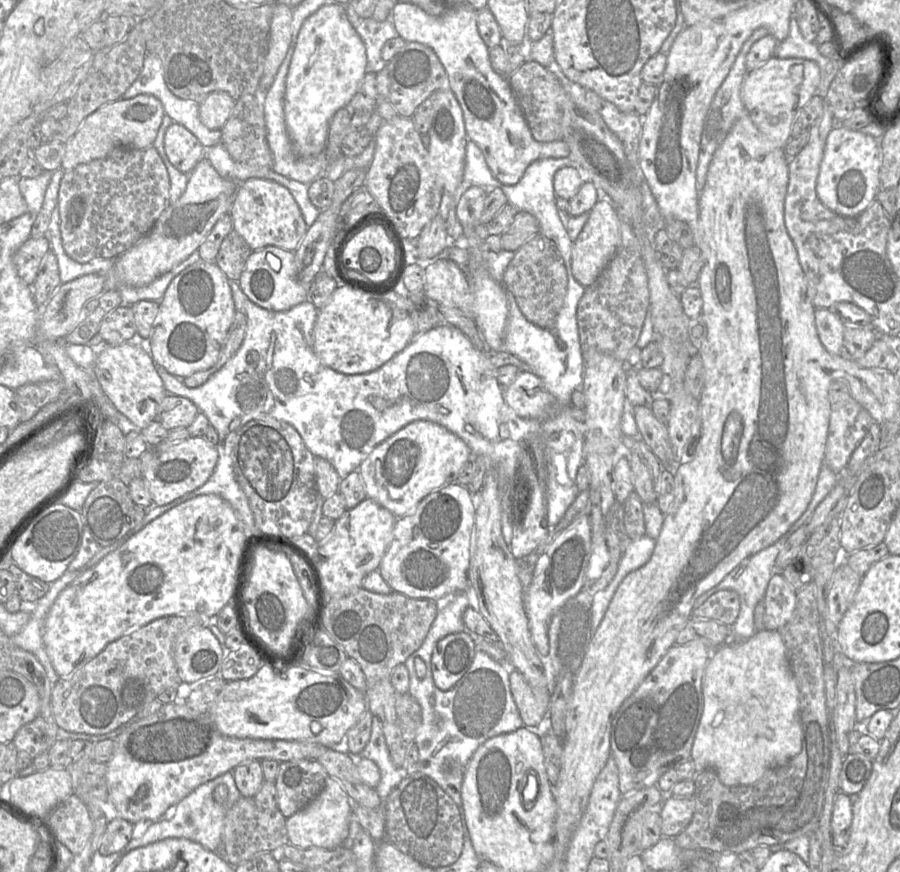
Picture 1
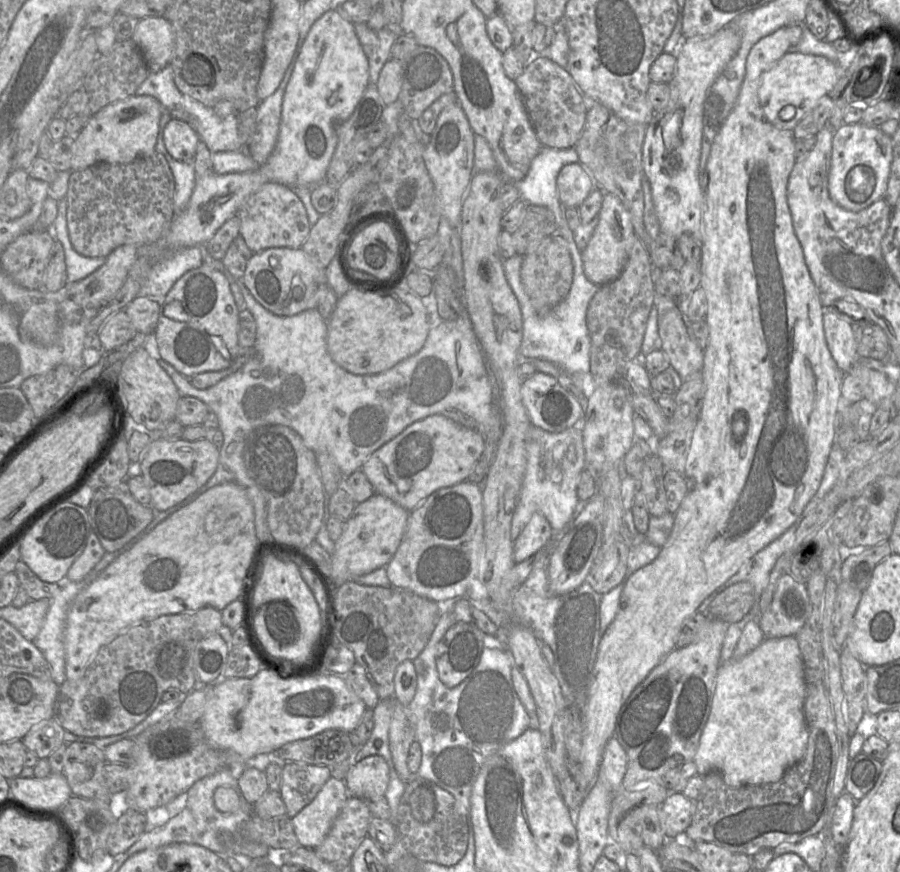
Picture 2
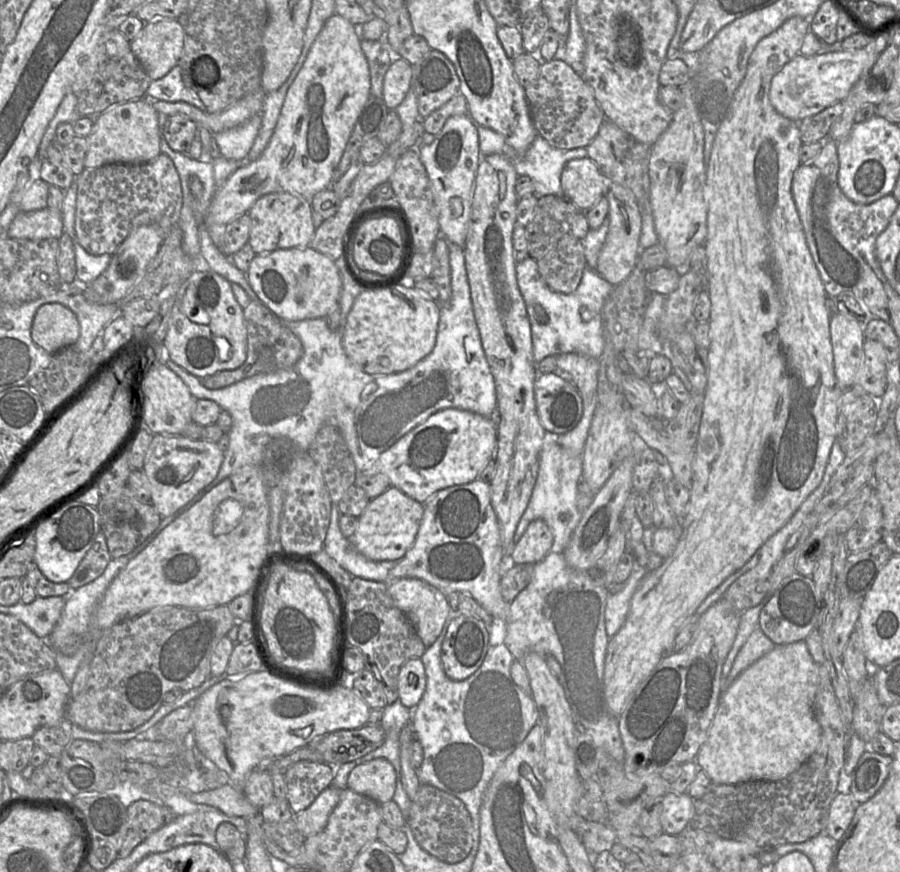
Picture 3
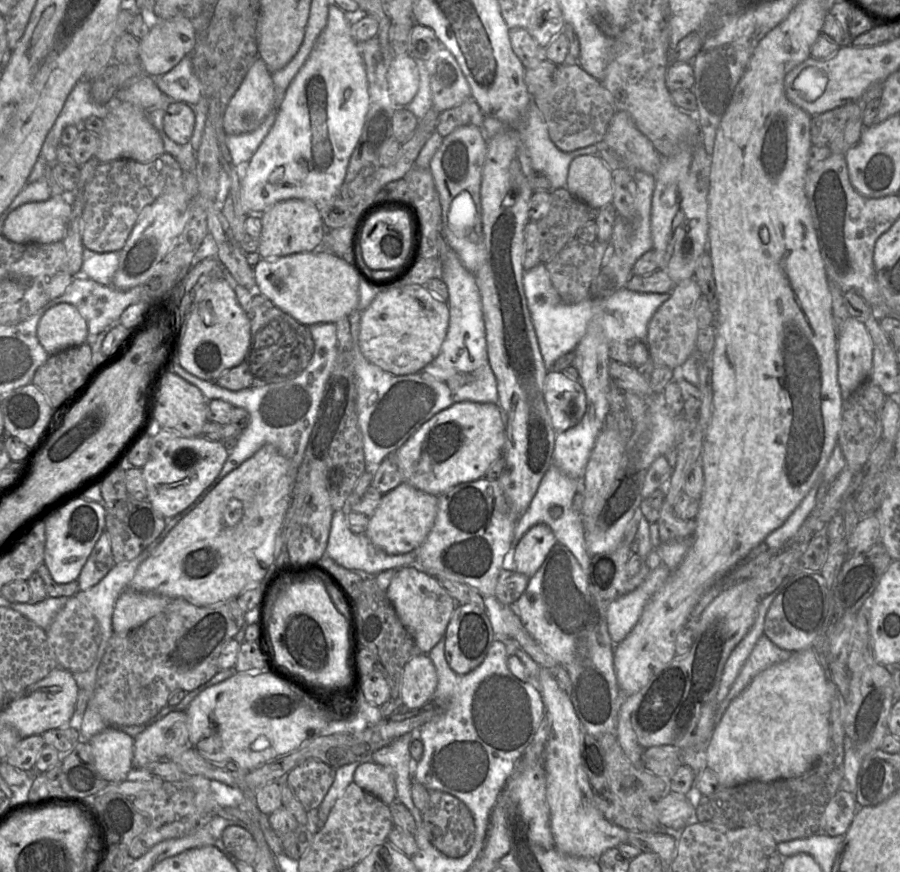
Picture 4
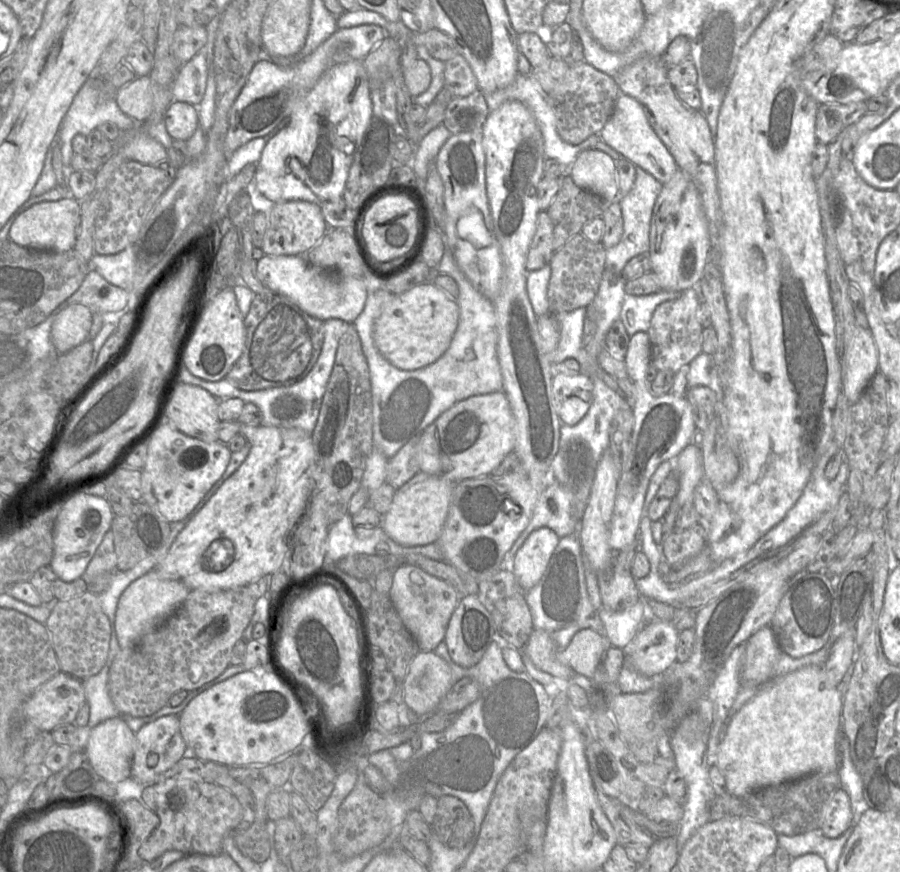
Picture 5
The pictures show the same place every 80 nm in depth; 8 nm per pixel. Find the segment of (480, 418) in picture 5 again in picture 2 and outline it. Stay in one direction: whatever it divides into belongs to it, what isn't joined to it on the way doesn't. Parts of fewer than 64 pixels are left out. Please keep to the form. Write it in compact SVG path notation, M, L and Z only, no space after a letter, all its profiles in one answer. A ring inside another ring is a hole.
M435 414L408 426L372 453L361 467L376 494L382 494L407 511L432 493L464 482L481 457L486 440L477 431Z

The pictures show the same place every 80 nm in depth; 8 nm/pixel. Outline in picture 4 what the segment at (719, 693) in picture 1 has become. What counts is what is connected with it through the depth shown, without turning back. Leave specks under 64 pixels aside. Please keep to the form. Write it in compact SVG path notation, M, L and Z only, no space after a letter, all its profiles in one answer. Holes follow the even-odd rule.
M813 648L793 652L788 659L773 664L755 676L741 694L729 703L721 719L715 725L710 742L705 750L707 767L715 773L722 787L733 787L750 781L774 782L801 776L808 771L828 749L830 733L829 716L835 695L837 695L837 688L826 675Z

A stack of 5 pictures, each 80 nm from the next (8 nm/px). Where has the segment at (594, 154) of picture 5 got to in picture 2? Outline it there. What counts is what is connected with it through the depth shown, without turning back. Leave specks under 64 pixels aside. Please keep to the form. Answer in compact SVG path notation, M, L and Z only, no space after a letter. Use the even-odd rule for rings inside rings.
M580 162L563 166L557 177L563 206L579 207L595 187L594 178Z

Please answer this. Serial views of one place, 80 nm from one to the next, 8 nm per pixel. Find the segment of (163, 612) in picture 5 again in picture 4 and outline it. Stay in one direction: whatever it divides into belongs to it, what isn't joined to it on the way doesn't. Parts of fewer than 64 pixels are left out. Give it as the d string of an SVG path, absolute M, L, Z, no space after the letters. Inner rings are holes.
M127 588L116 601L112 616L115 634L127 634L162 612L171 599L155 593L144 593Z

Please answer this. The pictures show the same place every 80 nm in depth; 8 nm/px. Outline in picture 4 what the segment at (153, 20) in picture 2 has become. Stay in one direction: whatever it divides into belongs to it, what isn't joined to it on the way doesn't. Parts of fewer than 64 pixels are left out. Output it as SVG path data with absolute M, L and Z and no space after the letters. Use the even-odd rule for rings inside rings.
M178 18L174 20L156 20L147 35L139 40L140 62L146 74L157 78L171 71L184 57L194 49L198 34L191 20Z

